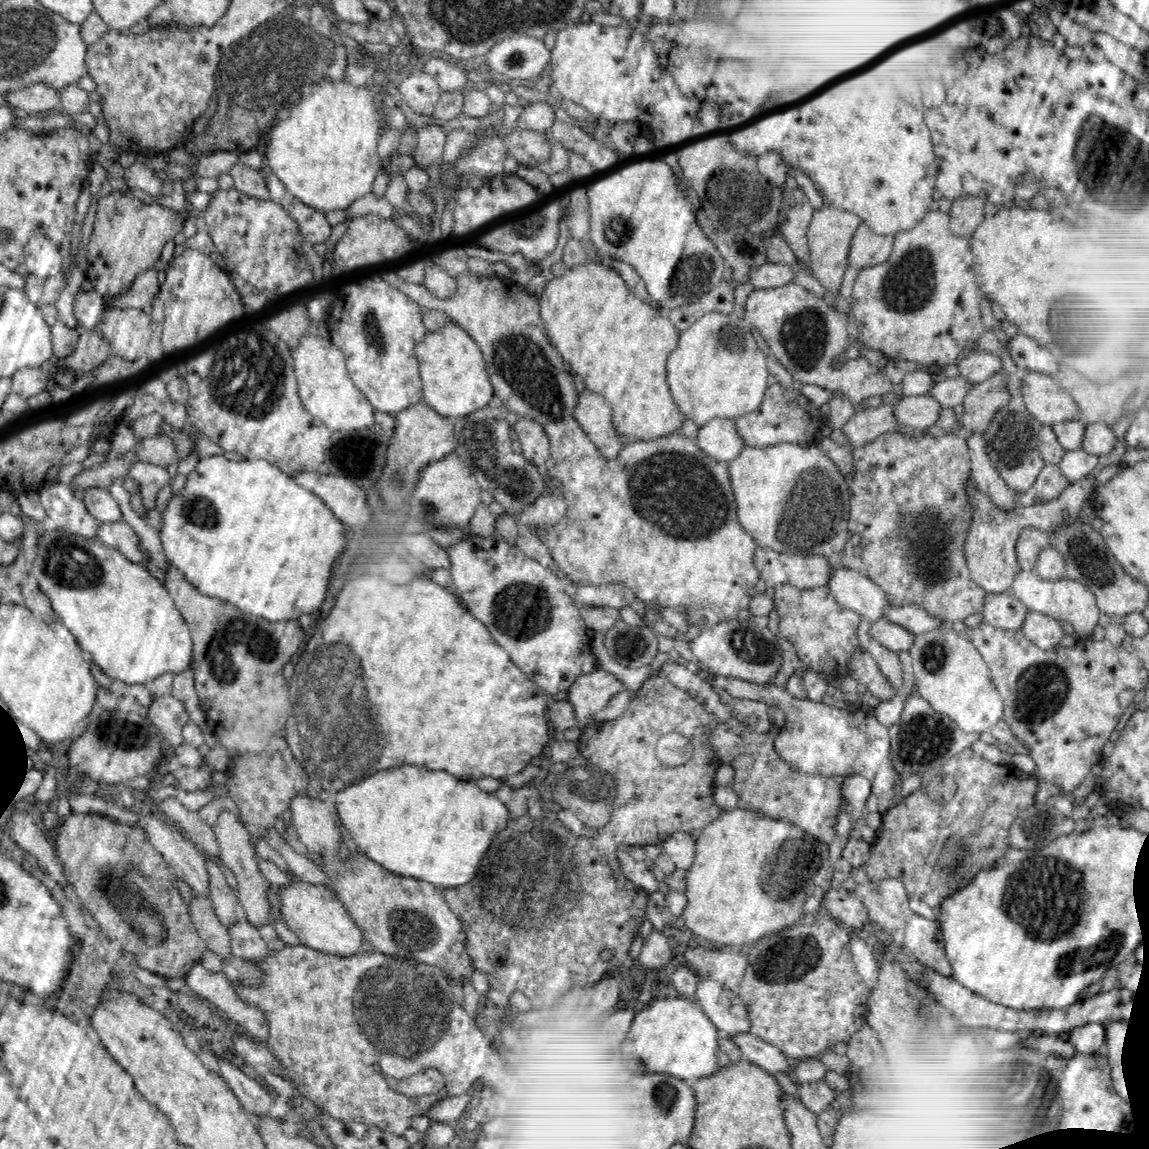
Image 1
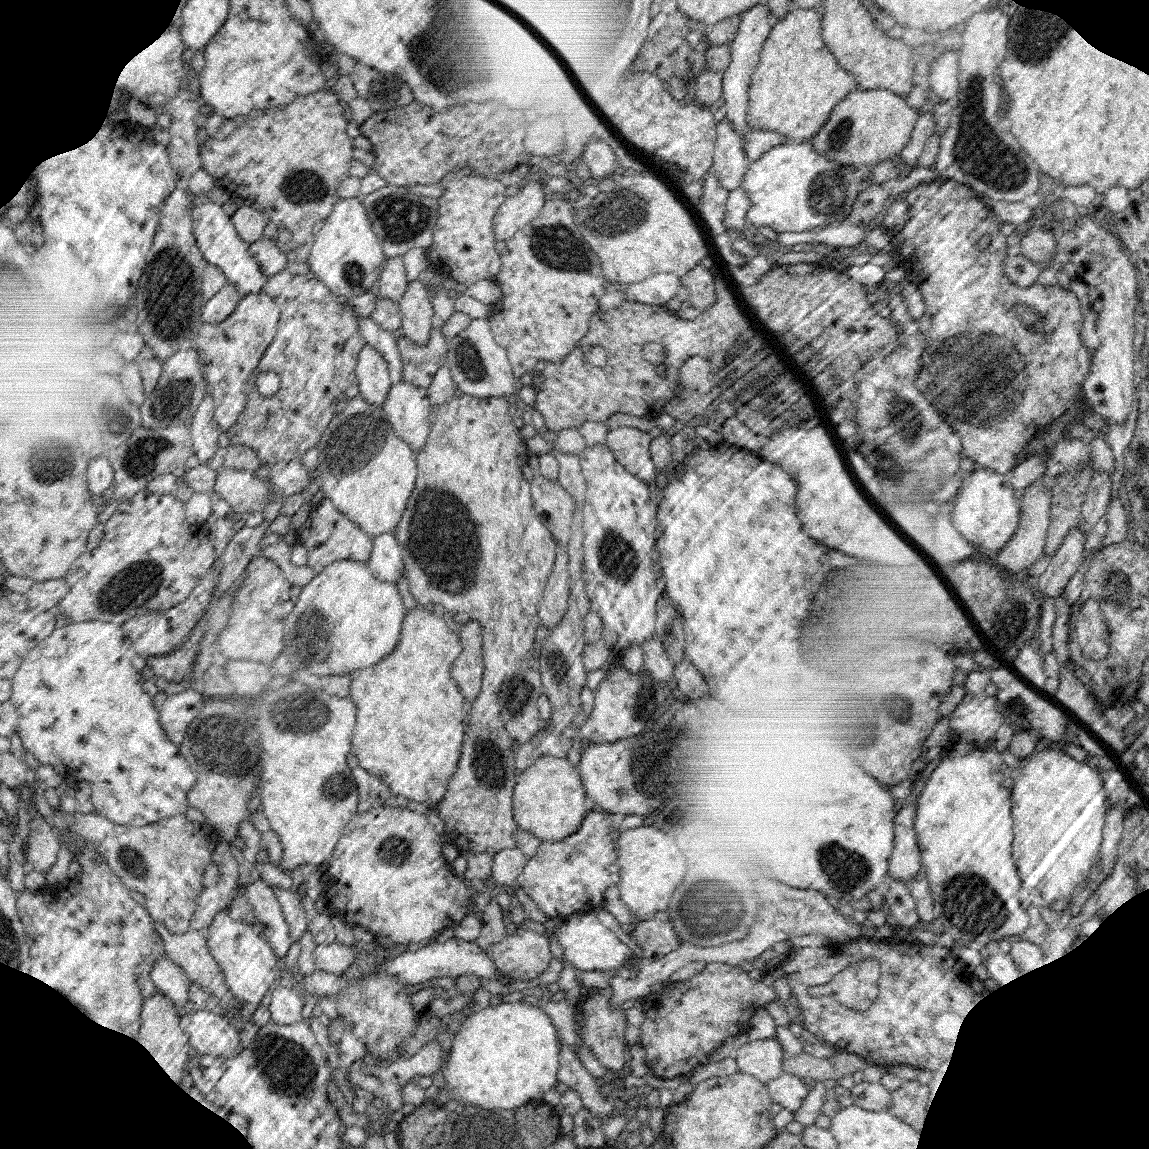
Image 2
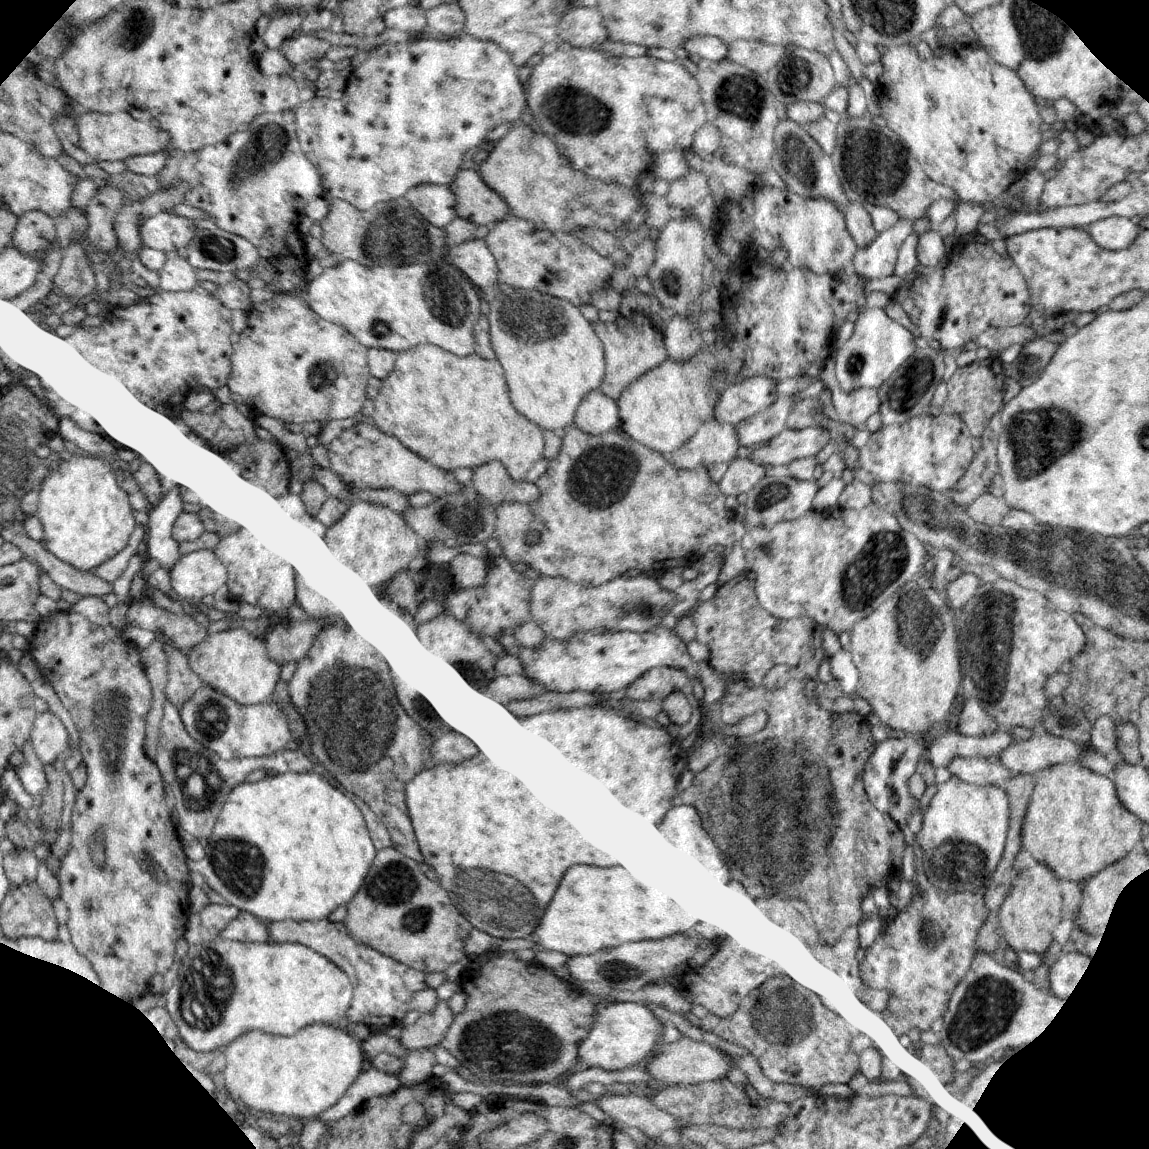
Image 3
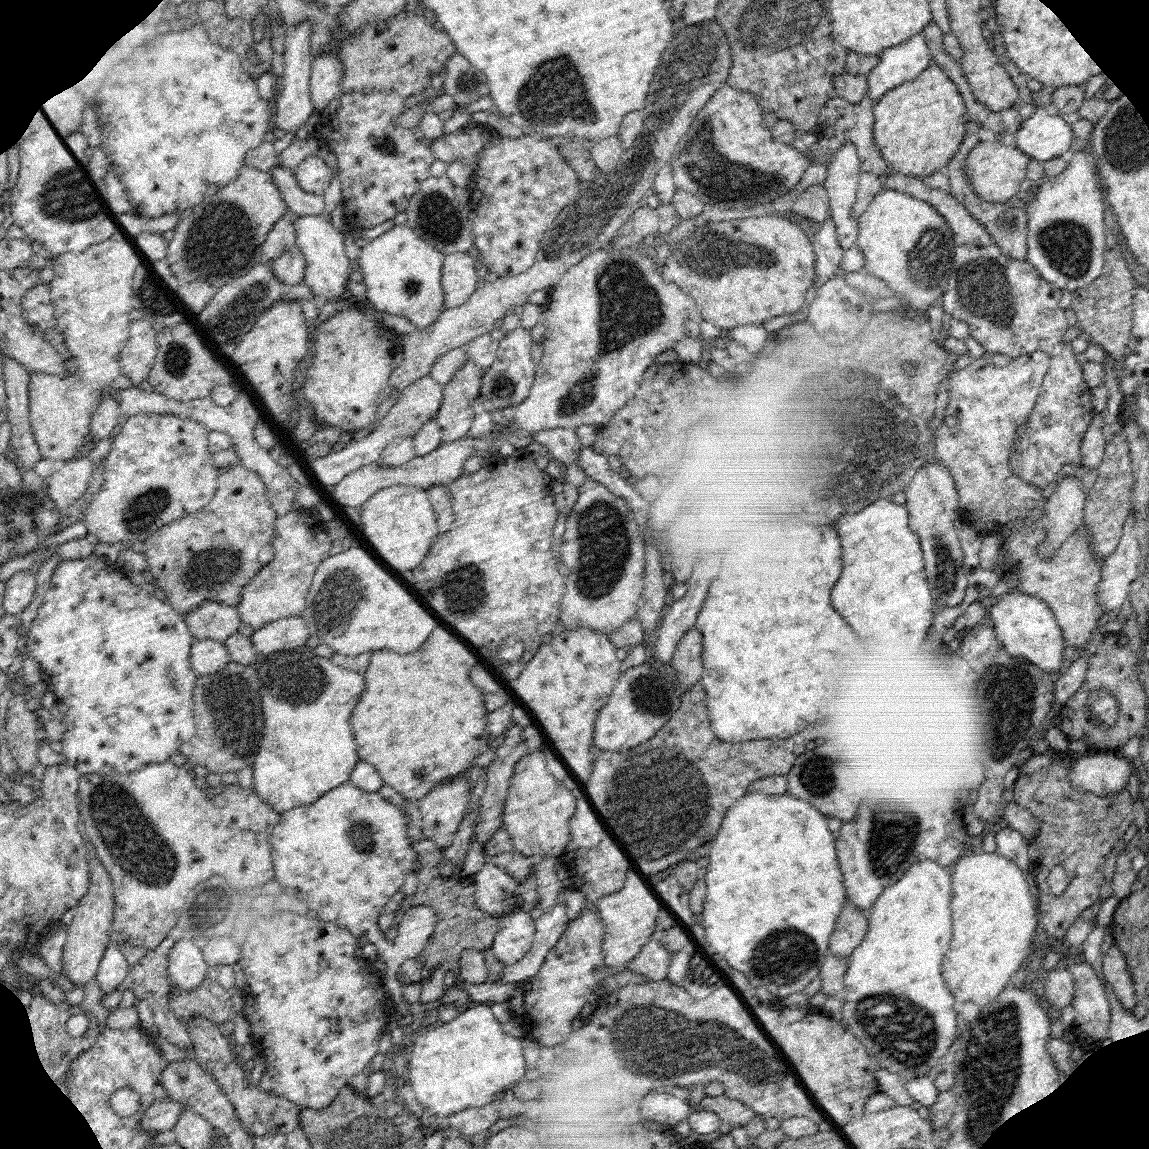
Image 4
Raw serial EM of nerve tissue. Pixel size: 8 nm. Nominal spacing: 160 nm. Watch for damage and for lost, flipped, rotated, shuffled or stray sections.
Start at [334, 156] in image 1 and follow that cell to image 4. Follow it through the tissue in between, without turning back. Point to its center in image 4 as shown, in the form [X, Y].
[463, 1062]

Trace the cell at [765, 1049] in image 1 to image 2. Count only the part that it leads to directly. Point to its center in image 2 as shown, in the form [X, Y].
[730, 165]

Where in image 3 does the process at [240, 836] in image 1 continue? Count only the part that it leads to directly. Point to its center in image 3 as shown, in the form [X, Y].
[688, 1061]

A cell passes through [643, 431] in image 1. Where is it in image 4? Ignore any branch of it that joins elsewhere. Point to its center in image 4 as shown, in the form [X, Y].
[421, 722]

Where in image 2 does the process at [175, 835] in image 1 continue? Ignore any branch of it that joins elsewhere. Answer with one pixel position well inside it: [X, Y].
[1065, 563]

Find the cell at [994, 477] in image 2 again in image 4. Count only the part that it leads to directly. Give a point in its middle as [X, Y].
[1027, 628]

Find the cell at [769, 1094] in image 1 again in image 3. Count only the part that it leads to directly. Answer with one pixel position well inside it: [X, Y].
[1074, 821]

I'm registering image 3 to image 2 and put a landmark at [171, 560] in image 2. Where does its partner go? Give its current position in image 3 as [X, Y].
[621, 145]

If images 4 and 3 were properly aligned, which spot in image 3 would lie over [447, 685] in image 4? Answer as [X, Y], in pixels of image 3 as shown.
[473, 450]

